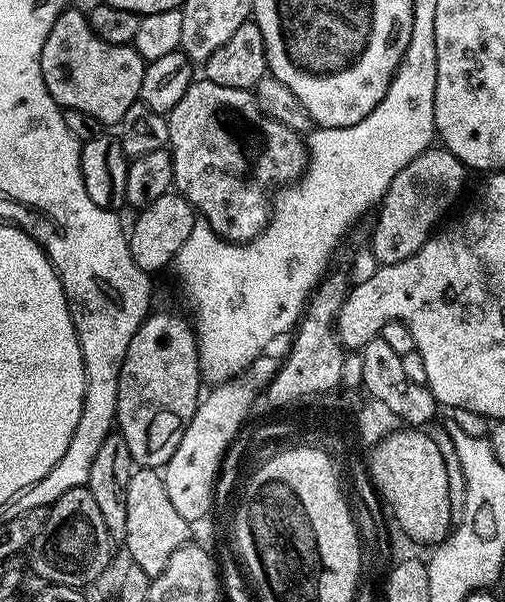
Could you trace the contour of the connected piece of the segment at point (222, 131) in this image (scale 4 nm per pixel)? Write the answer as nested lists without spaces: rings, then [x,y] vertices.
[[[205,79],[191,80],[188,91],[184,91],[184,99],[172,107],[172,111],[166,117],[168,123],[168,139],[170,158],[172,159],[172,171],[174,172],[173,188],[182,192],[182,197],[187,201],[189,208],[197,214],[201,220],[210,225],[219,237],[225,238],[231,243],[245,243],[258,237],[266,228],[270,220],[270,210],[272,208],[272,191],[279,187],[285,187],[298,180],[306,171],[308,160],[308,145],[303,134],[296,130],[290,130],[282,122],[270,118],[262,106],[259,105],[255,94],[249,89],[237,89],[236,87],[220,87],[220,83],[212,83]]]

